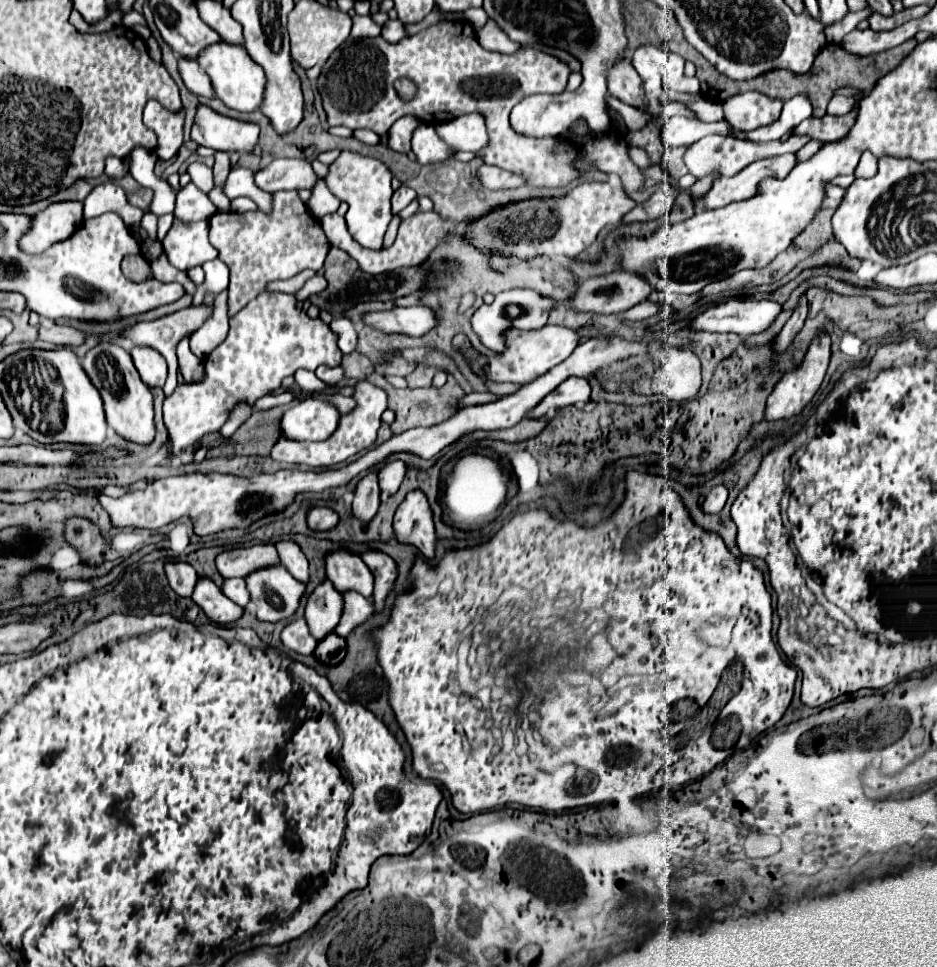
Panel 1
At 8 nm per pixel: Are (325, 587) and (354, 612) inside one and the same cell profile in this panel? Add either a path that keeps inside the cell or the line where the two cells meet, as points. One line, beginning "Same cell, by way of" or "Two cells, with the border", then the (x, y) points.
Two cells, with the border (335, 633), (336, 628), (340, 625), (340, 620), (342, 619), (344, 613), (345, 602), (343, 595)

